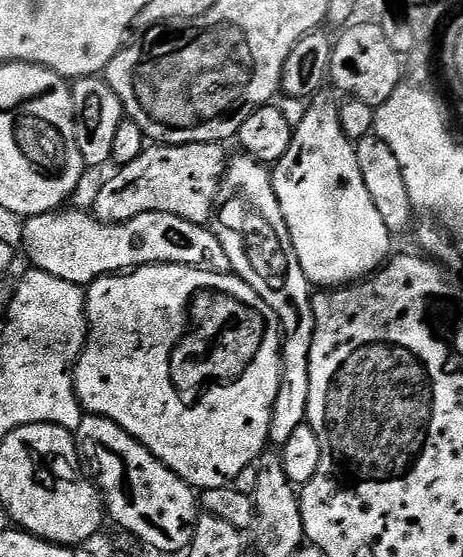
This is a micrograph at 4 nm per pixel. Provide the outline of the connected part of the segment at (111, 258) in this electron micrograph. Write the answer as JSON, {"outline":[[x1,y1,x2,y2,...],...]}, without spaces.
{"outline":[[60,209,50,215,32,215,23,224,23,242,22,246,27,247,27,253,31,257,30,266,32,268,49,273,53,277,61,277,61,281,69,281,80,285,90,285,102,275,118,275,126,273,136,267,150,267,152,263,179,263,182,267,200,267,203,271,222,271,224,273,231,271,231,262,229,257,225,257,225,249,221,249,221,241,215,236,214,230,210,226,185,221,181,217,173,217,173,213,141,213,141,217,133,217,124,223,103,223,96,219,90,210,87,211,67,211]]}

